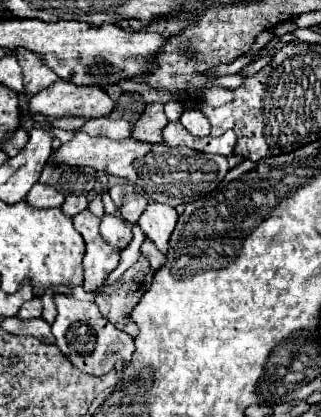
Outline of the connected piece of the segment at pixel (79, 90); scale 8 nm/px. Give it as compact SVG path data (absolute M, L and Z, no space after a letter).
M64 80L54 82L28 100L28 112L32 116L44 116L52 120L62 116L98 118L108 116L112 110L114 100L104 90L96 86L76 86Z

